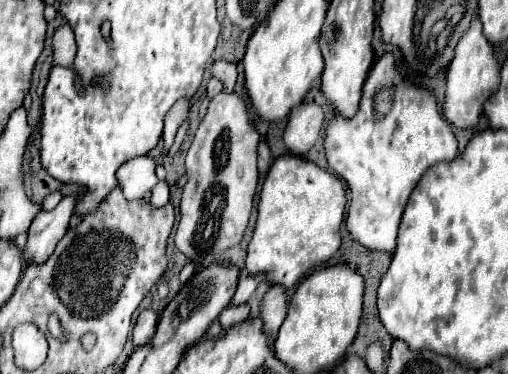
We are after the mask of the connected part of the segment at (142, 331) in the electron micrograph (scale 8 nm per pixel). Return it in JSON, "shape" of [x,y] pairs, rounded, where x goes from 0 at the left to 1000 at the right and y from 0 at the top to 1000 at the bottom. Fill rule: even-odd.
{"shape":[[[303,829],[276,834],[272,861],[268,861],[268,914],[264,914],[264,925],[283,925],[299,909],[307,861],[311,861],[311,840],[303,840]]]}

